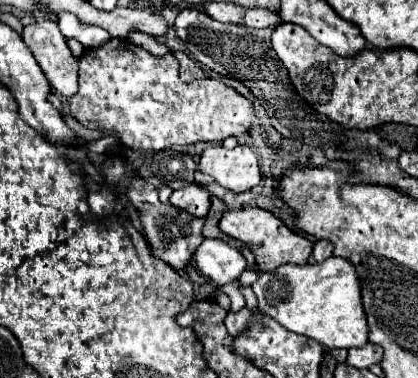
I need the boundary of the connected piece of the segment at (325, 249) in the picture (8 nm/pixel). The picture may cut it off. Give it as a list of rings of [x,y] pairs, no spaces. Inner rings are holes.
[[[317,241],[313,245],[313,261],[325,261],[333,255],[333,243],[329,241]]]

